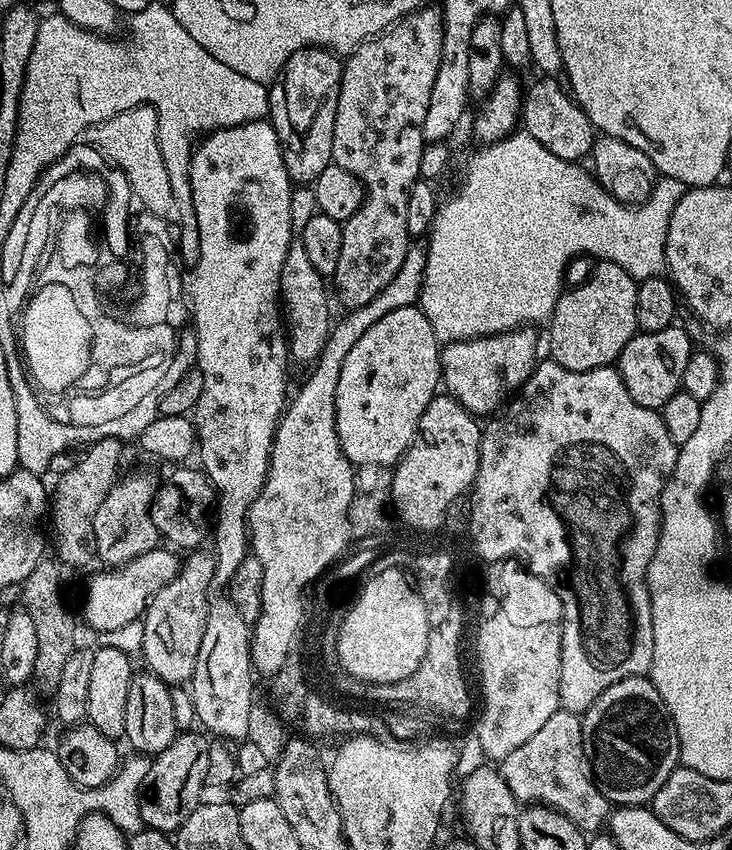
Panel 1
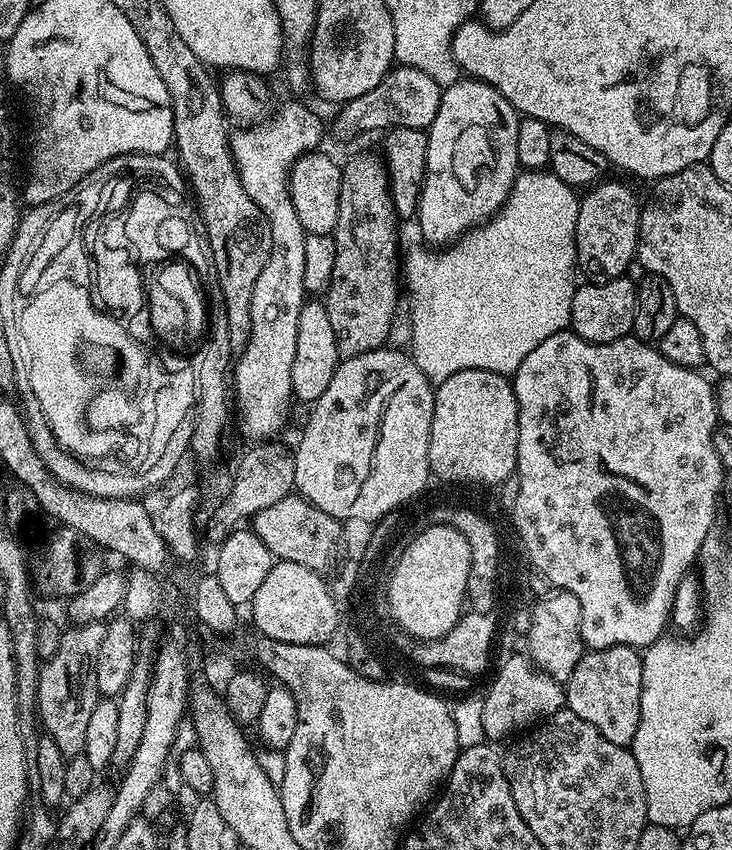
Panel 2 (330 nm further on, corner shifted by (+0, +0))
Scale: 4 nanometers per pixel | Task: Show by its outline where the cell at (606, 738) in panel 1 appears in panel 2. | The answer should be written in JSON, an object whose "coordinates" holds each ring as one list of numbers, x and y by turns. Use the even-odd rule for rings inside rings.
{"coordinates":[[630,646,588,650,566,682,566,707,578,714,578,718,586,718,614,746,631,745,638,730,643,661,643,655]]}

